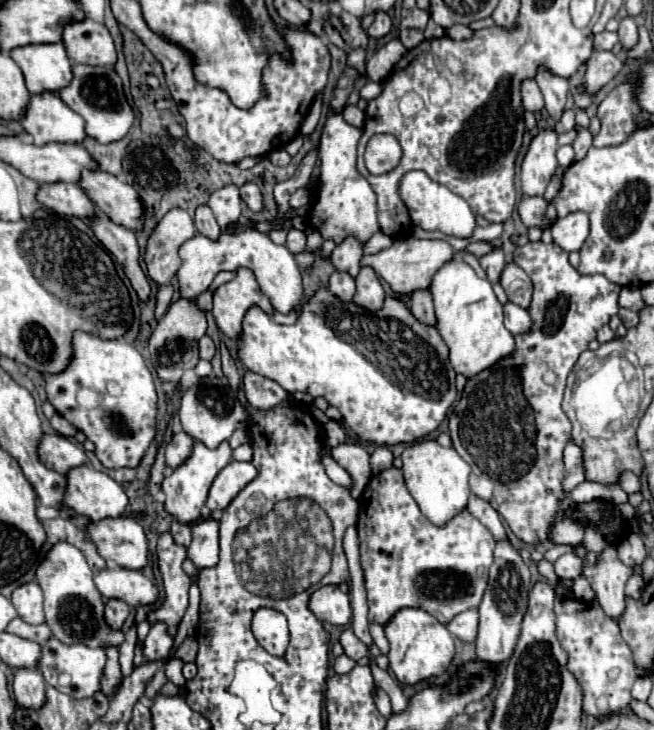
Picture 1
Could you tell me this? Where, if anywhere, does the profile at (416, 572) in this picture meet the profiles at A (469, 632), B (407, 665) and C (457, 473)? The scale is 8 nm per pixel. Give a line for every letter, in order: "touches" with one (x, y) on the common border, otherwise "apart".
A: touches (460, 614)
B: touches (417, 608)
C: touches (419, 507)

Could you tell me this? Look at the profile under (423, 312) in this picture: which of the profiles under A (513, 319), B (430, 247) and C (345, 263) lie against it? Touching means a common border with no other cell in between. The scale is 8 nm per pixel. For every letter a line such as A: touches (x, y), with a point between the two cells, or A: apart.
A: apart
B: touches (416, 292)
C: apart

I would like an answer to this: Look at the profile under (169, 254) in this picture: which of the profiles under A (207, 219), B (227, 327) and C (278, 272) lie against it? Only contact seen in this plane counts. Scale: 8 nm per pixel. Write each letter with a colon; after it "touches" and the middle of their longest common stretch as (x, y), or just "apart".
A: touches (194, 224)
B: apart
C: touches (179, 254)

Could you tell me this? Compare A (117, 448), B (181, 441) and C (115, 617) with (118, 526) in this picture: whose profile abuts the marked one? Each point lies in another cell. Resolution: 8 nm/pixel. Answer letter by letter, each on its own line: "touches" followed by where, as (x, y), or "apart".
A: apart
B: apart
C: apart

